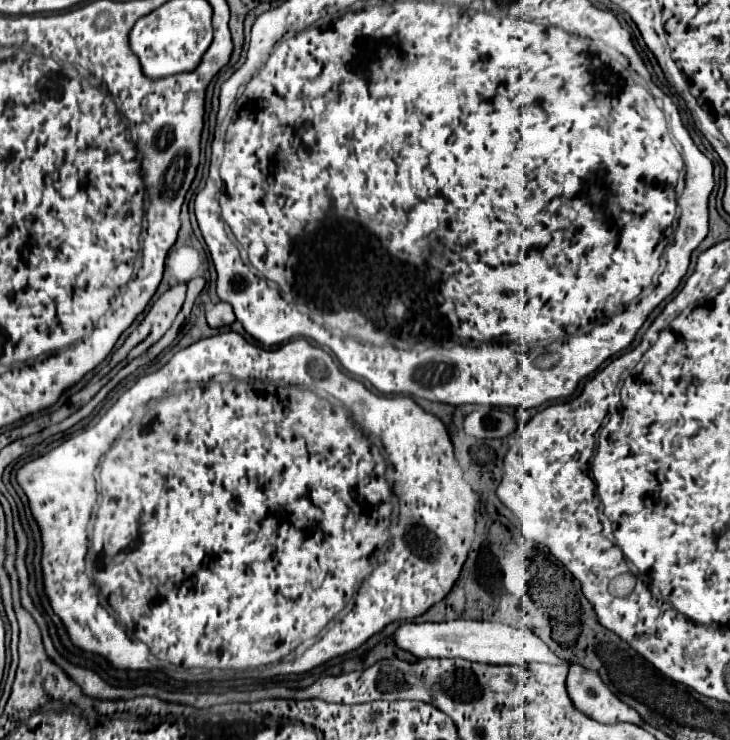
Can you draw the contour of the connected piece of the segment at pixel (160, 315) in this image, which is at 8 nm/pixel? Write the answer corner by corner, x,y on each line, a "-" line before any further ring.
177,284
173,288
169,288
149,310
149,314
145,316
145,320
137,326
137,330
129,336
129,340
125,342
125,354
135,348
139,342
143,342
147,338
147,348
153,346
155,342
159,342
163,338
163,334
171,328
171,324
175,322
183,302
185,302
185,292
187,292
187,284

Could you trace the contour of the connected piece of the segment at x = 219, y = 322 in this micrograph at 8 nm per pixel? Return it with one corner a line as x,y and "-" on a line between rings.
227,302
215,304
211,310
207,310
207,322
209,322
211,328
221,328
221,326
233,324
235,322
235,314
233,314
231,304
227,304

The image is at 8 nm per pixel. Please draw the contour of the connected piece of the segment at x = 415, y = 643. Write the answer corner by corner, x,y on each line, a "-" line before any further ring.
453,620
453,622
405,622
395,632
395,642
399,648
415,654
417,658
463,658
481,664
529,664
529,662
563,662
557,658
549,646
537,638
531,630
517,630
497,622
479,620

